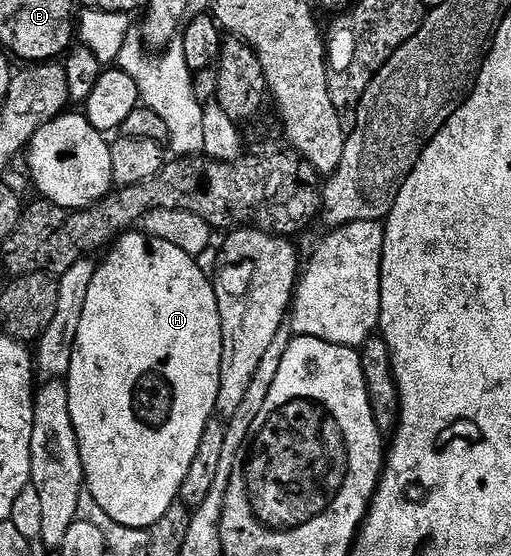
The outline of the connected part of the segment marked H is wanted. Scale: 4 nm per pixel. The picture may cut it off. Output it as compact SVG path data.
M127 232L115 239L106 254L107 259L96 265L93 284L89 284L89 292L85 296L85 308L81 312L81 328L77 328L75 337L73 360L65 376L69 392L69 416L73 416L73 428L77 432L81 448L85 488L93 494L102 511L111 516L117 524L147 531L165 515L169 506L177 501L179 489L185 480L185 472L189 472L189 464L193 464L193 456L197 456L197 444L201 444L201 432L205 432L205 424L209 424L216 413L223 347L221 316L217 308L215 283L209 277L208 271L206 274L195 263L198 261L189 252L181 252L181 248L175 247L174 244L165 244L165 240L151 238L142 232Z

